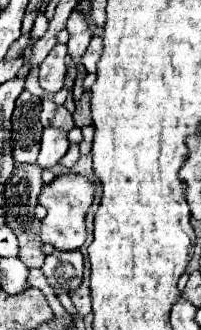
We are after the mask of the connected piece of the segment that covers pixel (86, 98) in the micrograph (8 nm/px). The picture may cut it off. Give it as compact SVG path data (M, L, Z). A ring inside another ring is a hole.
M85 92L83 98L77 102L77 108L73 112L73 120L75 120L75 126L83 128L87 124L91 124L91 112L89 112L89 102L91 102L91 92Z

